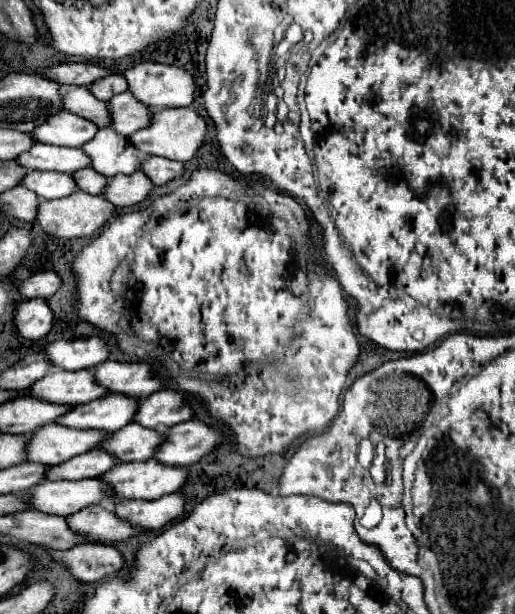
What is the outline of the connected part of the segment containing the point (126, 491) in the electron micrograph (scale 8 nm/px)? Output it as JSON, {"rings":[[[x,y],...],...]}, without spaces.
{"rings":[[[148,459],[148,461],[130,461],[120,465],[120,469],[112,469],[112,473],[104,473],[104,481],[108,481],[112,487],[116,487],[116,497],[126,497],[126,499],[160,499],[162,495],[180,491],[182,485],[186,483],[190,471],[188,467],[180,465],[164,465],[158,459]]]}

